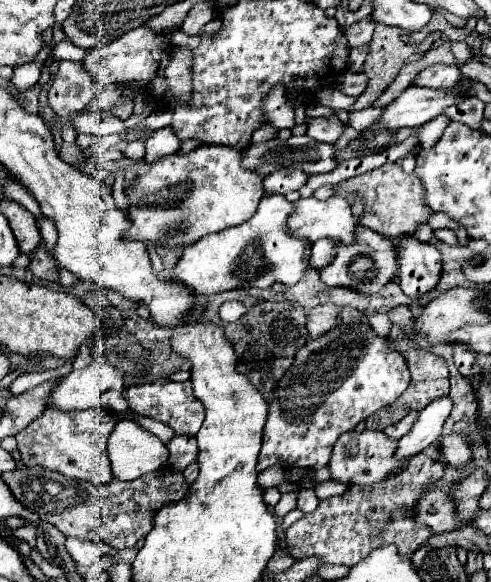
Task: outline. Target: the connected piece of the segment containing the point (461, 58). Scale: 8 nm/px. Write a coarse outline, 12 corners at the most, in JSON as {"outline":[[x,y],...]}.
{"outline":[[452,42],[452,52],[460,66],[472,60],[466,42]]}

